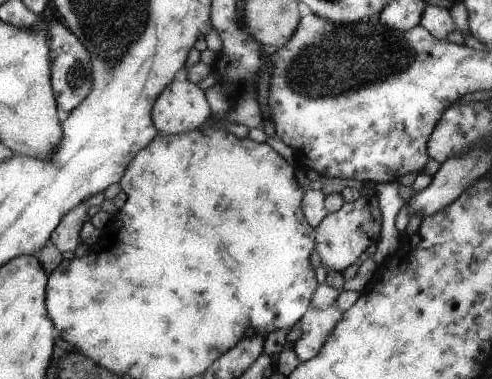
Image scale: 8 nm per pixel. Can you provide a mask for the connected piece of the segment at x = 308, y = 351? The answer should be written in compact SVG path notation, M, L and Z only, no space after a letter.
M334 303L323 310L307 307L303 316L295 324L295 328L300 329L302 334L297 341L292 343L292 350L299 362L305 362L319 352L325 337L328 336L329 331L332 332L332 328L340 319L341 313Z

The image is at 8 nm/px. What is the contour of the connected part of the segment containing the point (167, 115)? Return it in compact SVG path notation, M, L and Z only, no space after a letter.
M182 74L159 93L150 110L153 126L159 132L172 135L197 129L211 114L203 90Z

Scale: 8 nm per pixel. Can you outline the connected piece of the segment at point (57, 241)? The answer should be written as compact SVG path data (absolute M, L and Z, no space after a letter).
M83 203L77 204L70 208L59 219L57 226L49 234L48 242L53 243L53 246L62 252L69 252L81 243L79 239L79 230L81 225L90 218L87 216L87 207Z

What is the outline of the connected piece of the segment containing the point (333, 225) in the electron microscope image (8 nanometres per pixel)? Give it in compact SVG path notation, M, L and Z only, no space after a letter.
M360 196L357 200L349 203L344 202L341 205L341 208L338 208L335 212L328 212L314 228L314 249L319 255L320 264L325 266L327 273L331 270L335 270L340 274L343 274L343 271L346 270L347 266L351 266L370 244L375 243L377 236L380 233L381 222L380 210L377 203L375 196Z

